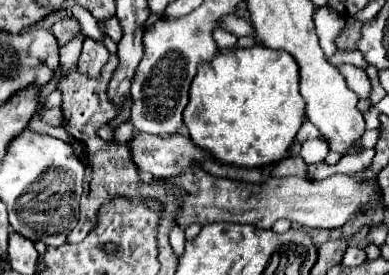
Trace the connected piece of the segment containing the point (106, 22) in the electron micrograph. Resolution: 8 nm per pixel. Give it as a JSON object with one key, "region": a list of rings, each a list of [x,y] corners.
{"region":[[[109,17],[109,19],[103,19],[103,31],[113,39],[113,41],[119,41],[121,37],[121,27],[119,27],[119,19],[117,17]]]}

